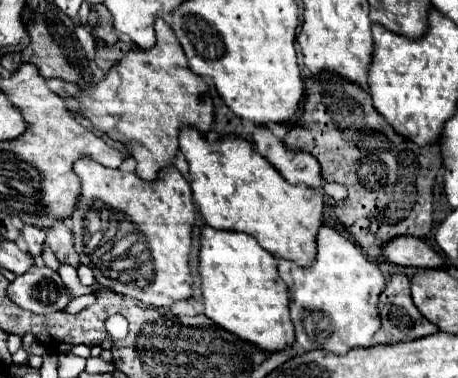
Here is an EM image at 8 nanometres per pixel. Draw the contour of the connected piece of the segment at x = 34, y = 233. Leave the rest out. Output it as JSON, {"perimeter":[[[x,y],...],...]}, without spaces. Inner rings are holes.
{"perimeter":[[[25,224],[23,230],[21,230],[21,236],[25,238],[27,246],[29,246],[29,254],[33,256],[39,256],[41,254],[41,246],[45,242],[45,230],[37,228],[37,226],[29,226]]]}

